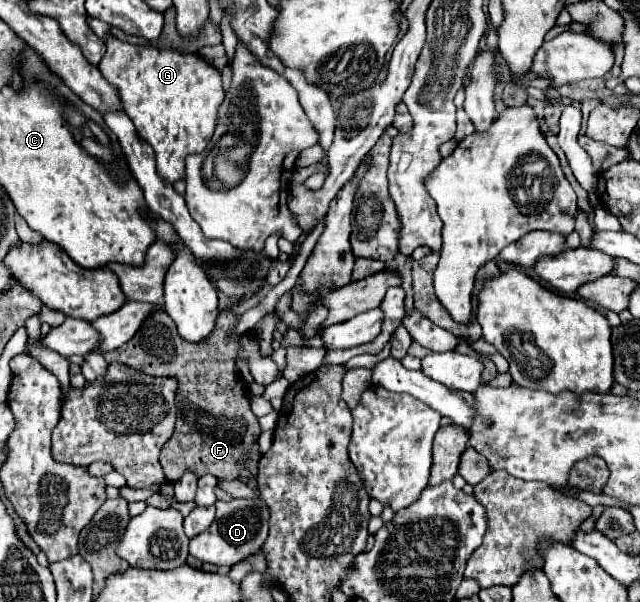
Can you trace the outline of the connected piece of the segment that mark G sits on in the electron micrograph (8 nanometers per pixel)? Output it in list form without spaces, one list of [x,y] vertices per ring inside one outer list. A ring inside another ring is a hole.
[[[117,37],[105,41],[107,53],[99,71],[119,89],[123,109],[133,121],[141,139],[151,143],[157,155],[157,173],[175,183],[185,177],[185,157],[201,153],[215,129],[217,107],[225,97],[221,71],[199,53],[181,53],[175,49],[139,47]]]

